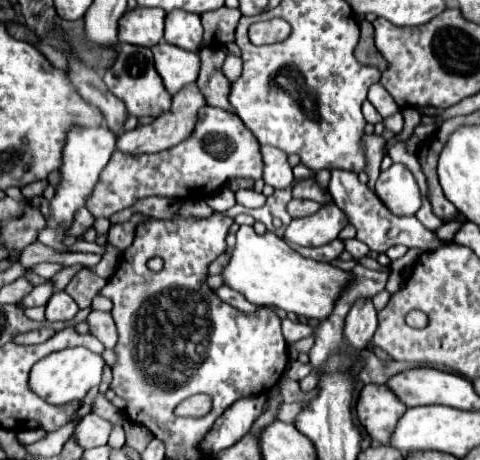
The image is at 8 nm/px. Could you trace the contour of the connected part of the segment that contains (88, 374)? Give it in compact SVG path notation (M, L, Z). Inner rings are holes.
M80 346L52 352L50 356L42 358L34 364L34 368L30 372L30 390L54 406L64 406L64 404L72 404L72 402L84 404L84 396L88 394L88 390L100 384L102 368L104 368L104 358L100 354L94 354Z

